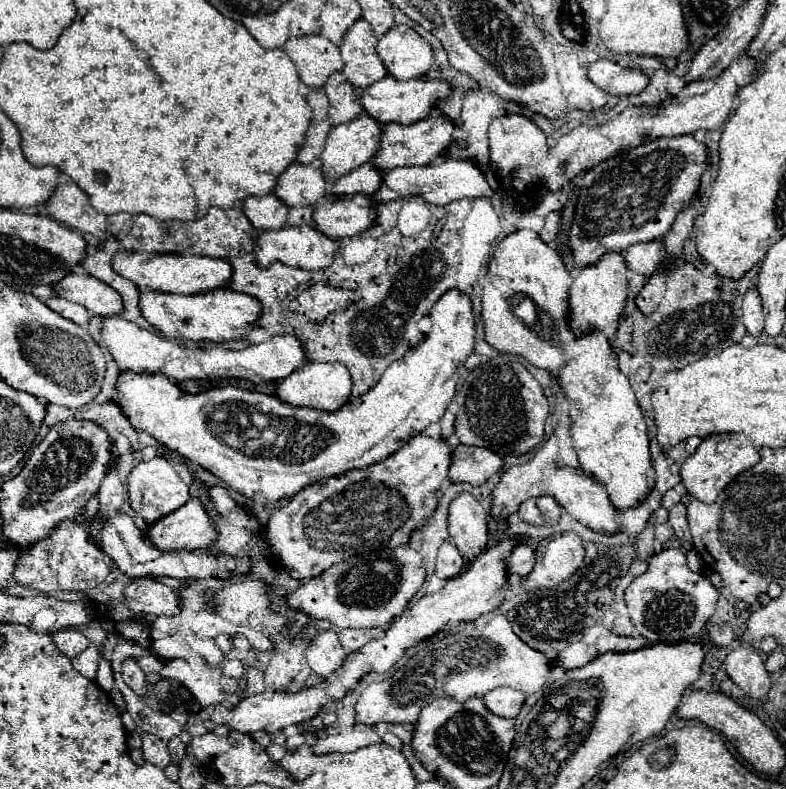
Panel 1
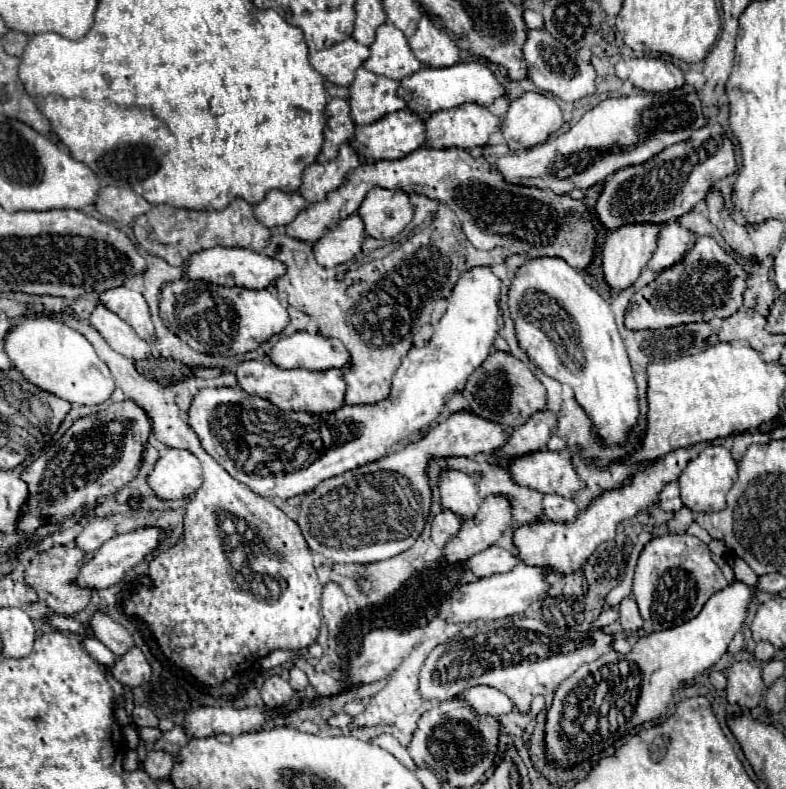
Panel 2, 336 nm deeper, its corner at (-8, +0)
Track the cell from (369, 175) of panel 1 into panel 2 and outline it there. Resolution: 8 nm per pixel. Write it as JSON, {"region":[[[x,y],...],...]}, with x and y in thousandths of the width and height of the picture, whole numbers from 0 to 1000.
{"region":[[[536,188],[510,203],[462,208],[441,223],[439,236],[419,243],[416,253],[396,259],[391,266],[380,269],[378,276],[363,286],[363,297],[383,307],[403,307],[419,292],[424,292],[429,281],[452,271],[464,246],[477,236],[495,241],[513,238],[518,246],[541,246],[551,253],[571,259],[587,279],[592,299],[609,317],[637,312],[653,322],[665,322],[673,327],[709,324],[737,345],[754,335],[760,292],[742,253],[726,251],[724,246],[711,248],[704,246],[704,241],[648,233],[632,215],[627,215],[620,200],[602,200],[587,188]]]}

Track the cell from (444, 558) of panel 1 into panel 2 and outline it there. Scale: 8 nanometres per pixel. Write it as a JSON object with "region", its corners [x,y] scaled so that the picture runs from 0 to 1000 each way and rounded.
{"region":[[[574,646],[559,649],[559,651],[548,659],[548,682],[551,682],[551,687],[553,687],[559,695],[564,695],[564,692],[569,689],[569,684],[581,677],[584,667],[587,667],[587,659],[584,659],[581,651],[576,651]]]}

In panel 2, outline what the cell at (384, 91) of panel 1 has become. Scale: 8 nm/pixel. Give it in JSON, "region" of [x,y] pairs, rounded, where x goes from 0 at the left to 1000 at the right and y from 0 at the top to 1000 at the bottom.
{"region":[[[599,76],[599,79],[576,81],[571,86],[541,84],[533,91],[523,94],[520,99],[510,101],[508,119],[518,127],[518,137],[523,137],[525,142],[536,147],[543,147],[559,139],[587,134],[592,129],[607,129],[612,134],[625,134],[632,124],[642,122],[642,112],[637,109],[637,104],[632,101],[632,96],[627,94],[620,79]]]}

